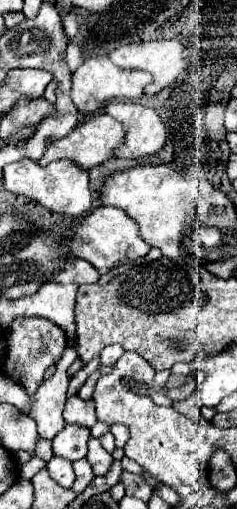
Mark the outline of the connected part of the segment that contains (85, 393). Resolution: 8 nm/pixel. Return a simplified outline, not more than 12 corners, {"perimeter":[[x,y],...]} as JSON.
{"perimeter":[[99,371],[89,375],[85,385],[79,389],[83,401],[93,399],[93,387],[101,377]]}

